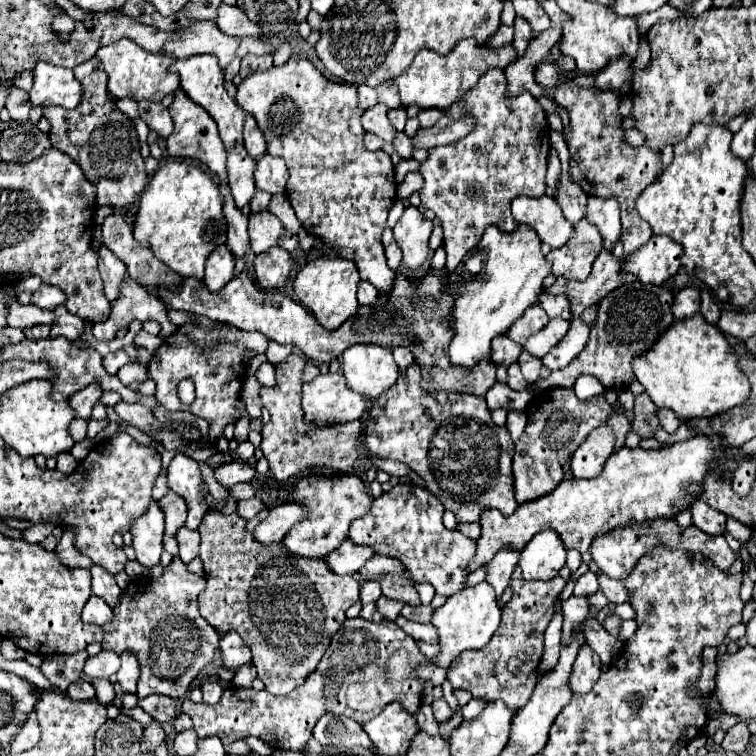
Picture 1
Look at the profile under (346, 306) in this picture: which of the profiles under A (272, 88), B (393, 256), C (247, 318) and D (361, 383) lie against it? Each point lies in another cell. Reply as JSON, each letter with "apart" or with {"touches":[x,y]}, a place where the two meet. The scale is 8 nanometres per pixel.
{"A":{"touches":[353,263]},"B":"apart","C":{"touches":[319,321]},"D":"apart"}

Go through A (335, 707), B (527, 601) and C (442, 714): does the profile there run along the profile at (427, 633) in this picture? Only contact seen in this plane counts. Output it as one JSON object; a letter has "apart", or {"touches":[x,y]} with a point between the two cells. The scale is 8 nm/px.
{"A":{"touches":[405,631]},"B":"apart","C":"apart"}

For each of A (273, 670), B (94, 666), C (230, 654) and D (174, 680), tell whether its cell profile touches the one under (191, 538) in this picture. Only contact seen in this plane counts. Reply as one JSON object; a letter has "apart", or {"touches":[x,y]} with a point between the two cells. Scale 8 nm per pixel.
{"A":{"touches":[200,541]},"B":"apart","C":"apart","D":{"touches":[181,559]}}

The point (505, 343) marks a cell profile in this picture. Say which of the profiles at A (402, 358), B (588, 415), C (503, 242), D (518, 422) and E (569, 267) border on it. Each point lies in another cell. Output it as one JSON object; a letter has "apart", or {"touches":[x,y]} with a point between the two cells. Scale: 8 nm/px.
{"A":"apart","B":"apart","C":{"touches":[491,342]},"D":"apart","E":"apart"}

